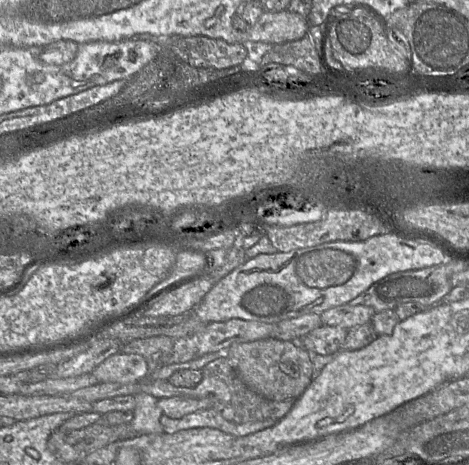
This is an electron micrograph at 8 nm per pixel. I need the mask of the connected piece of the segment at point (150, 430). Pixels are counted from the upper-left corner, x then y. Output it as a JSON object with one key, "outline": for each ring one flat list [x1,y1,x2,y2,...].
{"outline":[[138,393,136,397,136,406,134,408,134,417,131,425,138,434,157,434,164,432,160,423,162,410,158,405,158,398,148,393]]}

